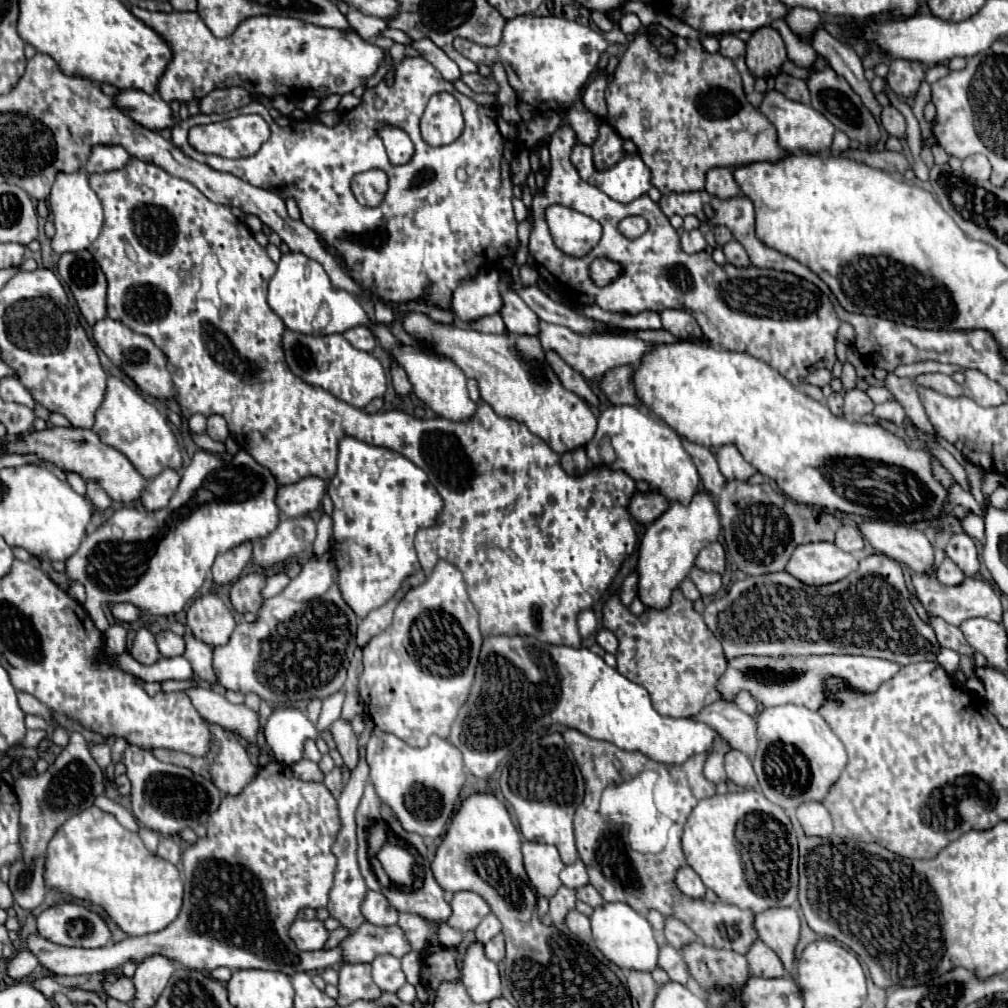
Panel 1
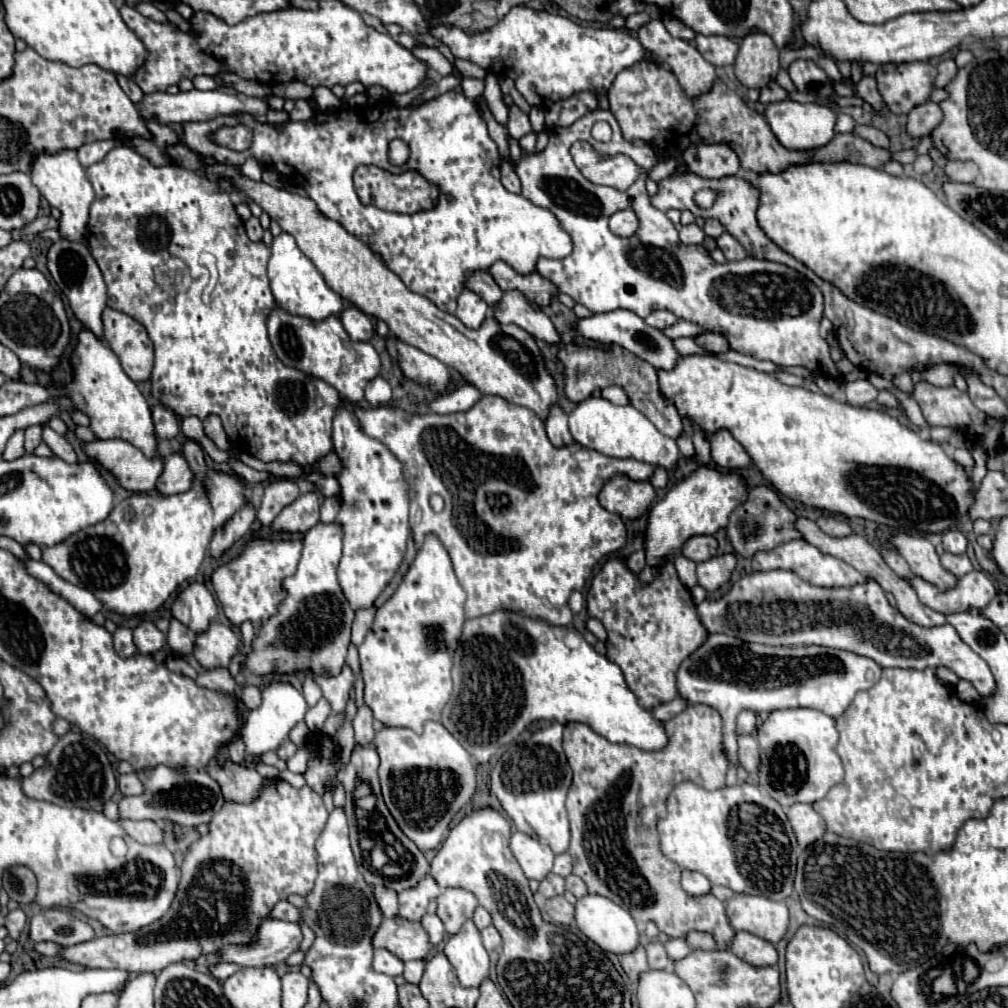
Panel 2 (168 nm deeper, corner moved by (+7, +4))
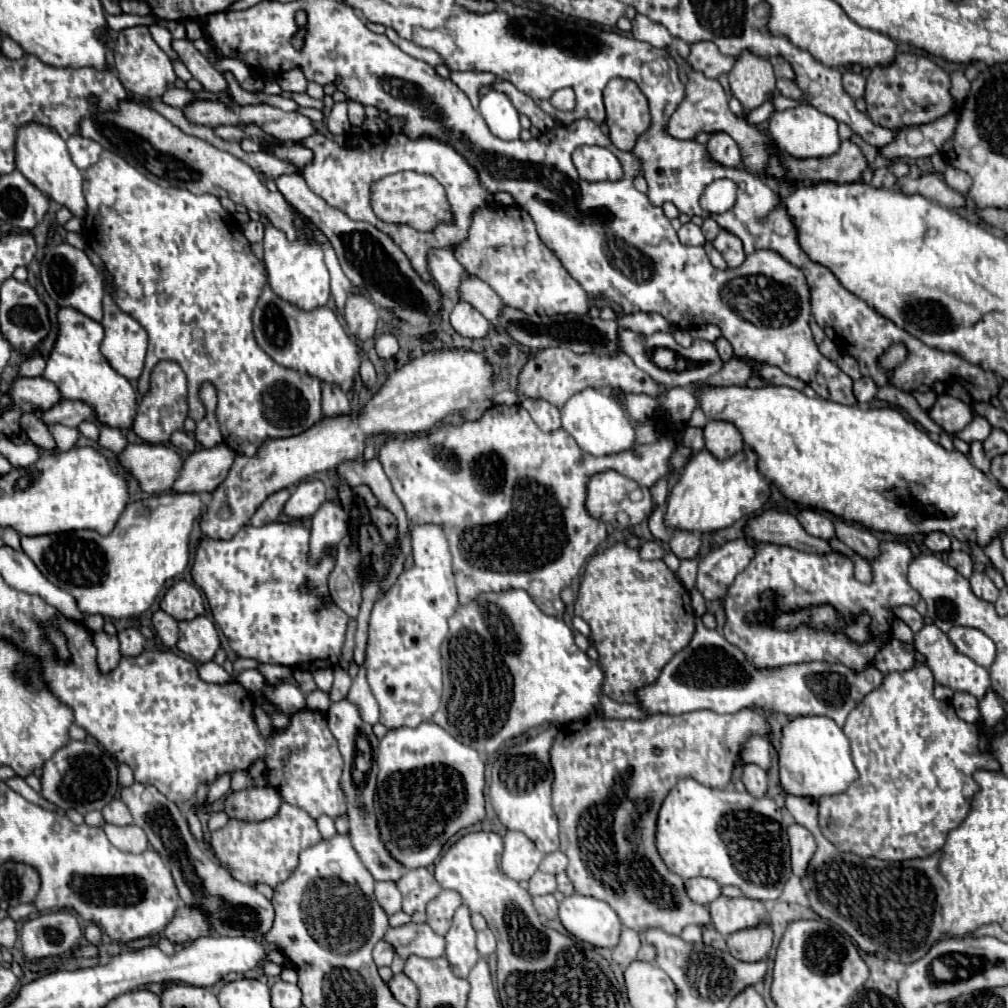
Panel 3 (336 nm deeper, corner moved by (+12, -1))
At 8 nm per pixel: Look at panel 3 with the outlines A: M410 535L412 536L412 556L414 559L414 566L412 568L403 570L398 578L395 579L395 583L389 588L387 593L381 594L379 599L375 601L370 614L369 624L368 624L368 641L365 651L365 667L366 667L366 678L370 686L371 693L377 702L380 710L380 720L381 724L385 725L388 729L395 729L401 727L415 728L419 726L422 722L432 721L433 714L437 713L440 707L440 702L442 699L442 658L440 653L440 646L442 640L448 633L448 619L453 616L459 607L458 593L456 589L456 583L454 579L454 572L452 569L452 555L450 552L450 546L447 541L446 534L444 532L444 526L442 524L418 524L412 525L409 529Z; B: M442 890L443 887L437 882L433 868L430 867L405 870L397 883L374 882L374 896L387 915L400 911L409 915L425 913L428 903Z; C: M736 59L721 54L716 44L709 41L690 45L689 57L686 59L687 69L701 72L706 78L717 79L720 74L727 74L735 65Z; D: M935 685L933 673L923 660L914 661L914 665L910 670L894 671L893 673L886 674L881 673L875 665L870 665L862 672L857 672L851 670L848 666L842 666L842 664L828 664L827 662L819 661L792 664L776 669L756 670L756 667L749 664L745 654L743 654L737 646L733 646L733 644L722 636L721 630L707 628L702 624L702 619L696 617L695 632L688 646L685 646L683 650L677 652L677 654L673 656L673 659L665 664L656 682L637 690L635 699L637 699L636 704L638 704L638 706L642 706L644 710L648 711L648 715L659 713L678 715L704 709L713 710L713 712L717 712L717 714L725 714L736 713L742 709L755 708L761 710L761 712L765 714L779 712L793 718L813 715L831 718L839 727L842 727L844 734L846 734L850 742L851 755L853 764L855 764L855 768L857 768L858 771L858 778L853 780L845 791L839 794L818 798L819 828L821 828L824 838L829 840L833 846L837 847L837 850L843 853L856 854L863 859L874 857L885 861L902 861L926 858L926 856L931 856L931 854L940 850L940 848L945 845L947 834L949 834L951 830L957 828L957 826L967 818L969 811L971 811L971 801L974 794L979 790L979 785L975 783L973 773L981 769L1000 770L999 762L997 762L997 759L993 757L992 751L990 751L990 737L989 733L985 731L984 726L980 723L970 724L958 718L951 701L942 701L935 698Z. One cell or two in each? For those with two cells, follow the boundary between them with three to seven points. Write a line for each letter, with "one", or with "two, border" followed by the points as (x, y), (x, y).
A: one
B: two, border (396, 883), (401, 896), (402, 910)
C: one
D: two, border (885, 674), (881, 683), (848, 714), (843, 726)

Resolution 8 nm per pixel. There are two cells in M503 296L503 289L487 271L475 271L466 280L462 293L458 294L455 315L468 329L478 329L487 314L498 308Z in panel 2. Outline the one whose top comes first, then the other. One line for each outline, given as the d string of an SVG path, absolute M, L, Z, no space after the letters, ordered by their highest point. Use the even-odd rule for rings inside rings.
M475 271L475 273L472 273L466 280L465 288L474 291L479 297L482 297L490 311L498 308L500 300L504 296L503 289L494 282L494 279L490 277L487 271Z
M464 288L462 293L458 294L455 315L468 329L478 329L489 313L486 301L474 291Z

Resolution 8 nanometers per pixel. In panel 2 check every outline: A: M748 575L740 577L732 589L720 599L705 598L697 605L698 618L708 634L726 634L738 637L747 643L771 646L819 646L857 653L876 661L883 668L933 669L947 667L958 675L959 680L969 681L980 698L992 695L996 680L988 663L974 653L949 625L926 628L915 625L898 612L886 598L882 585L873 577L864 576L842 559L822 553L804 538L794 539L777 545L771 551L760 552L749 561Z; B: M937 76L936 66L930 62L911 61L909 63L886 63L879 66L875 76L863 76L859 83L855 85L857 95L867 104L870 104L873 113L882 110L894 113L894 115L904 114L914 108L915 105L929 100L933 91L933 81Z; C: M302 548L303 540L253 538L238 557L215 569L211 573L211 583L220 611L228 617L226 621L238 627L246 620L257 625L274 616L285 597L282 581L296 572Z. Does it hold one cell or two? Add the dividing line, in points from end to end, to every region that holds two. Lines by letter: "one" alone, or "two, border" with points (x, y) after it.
A: two, border (749, 570), (792, 570), (812, 584), (828, 587), (862, 582), (866, 576)
B: two, border (875, 76), (877, 91), (886, 109)
C: one

